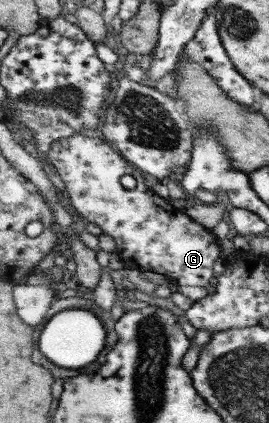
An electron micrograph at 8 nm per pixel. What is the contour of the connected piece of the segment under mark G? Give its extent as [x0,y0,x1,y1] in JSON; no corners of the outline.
[49,134,226,287]

